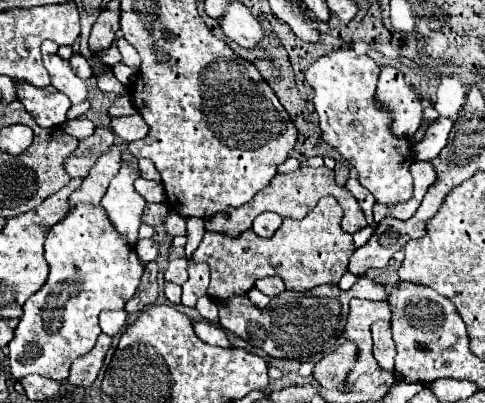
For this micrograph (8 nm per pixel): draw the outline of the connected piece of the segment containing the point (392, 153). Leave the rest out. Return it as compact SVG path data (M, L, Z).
M337 49L319 57L307 71L305 83L313 89L313 105L319 115L321 137L335 147L359 173L365 185L379 203L407 201L413 191L409 167L413 153L405 137L393 137L389 131L387 113L375 103L375 85L379 77L377 63L367 55L357 55L353 49Z

